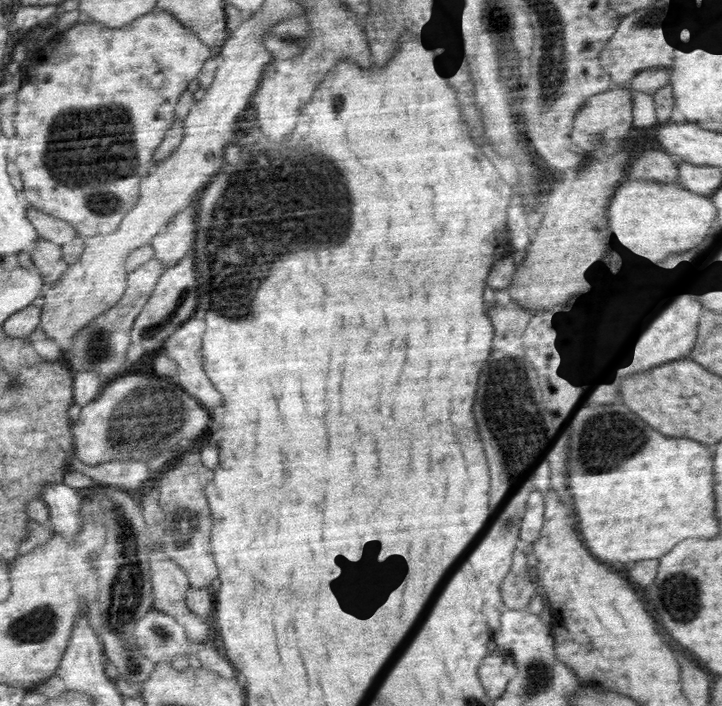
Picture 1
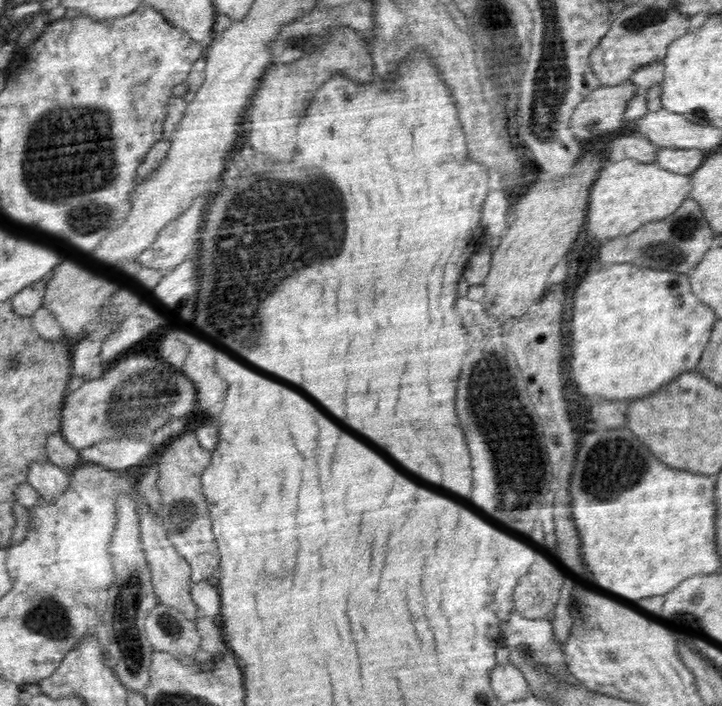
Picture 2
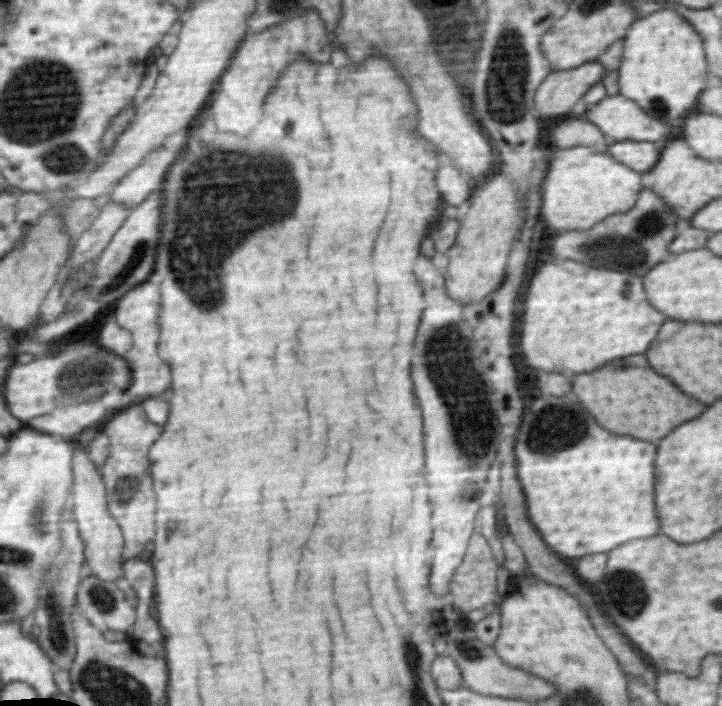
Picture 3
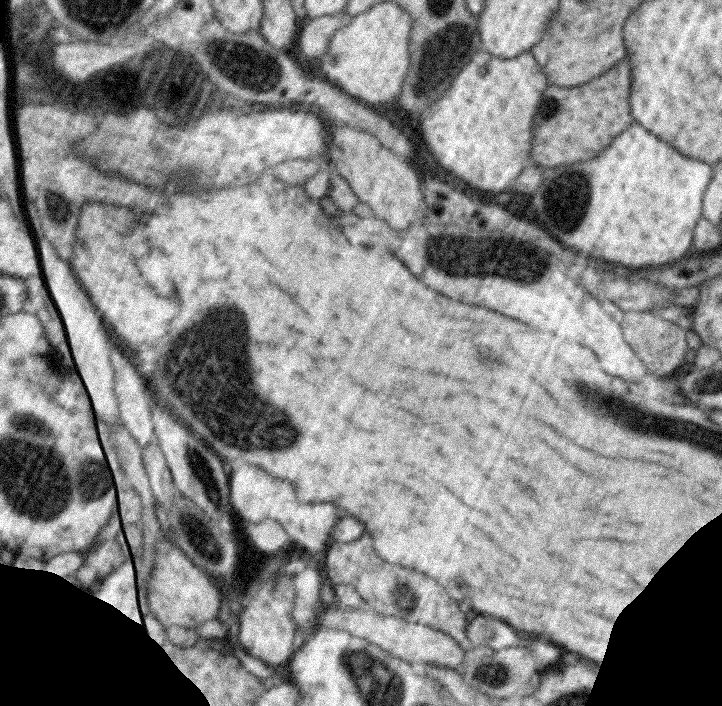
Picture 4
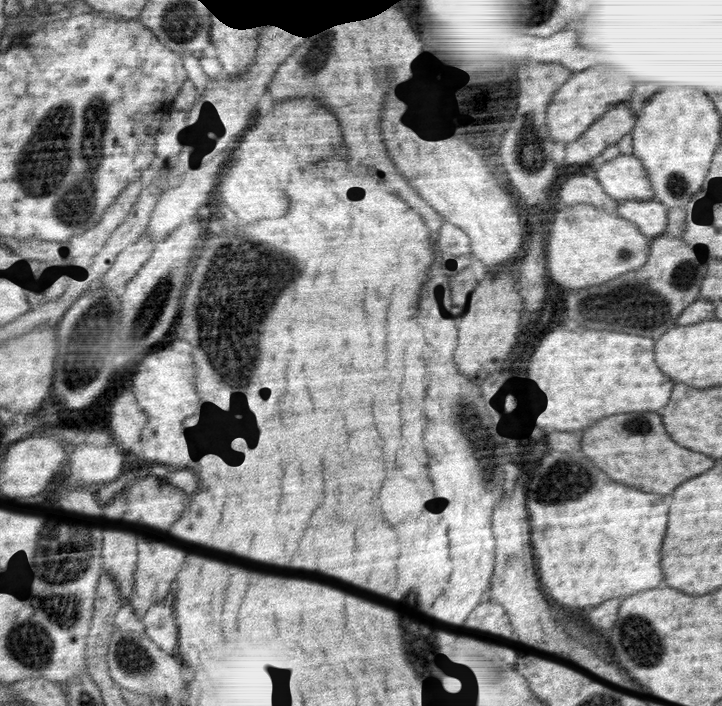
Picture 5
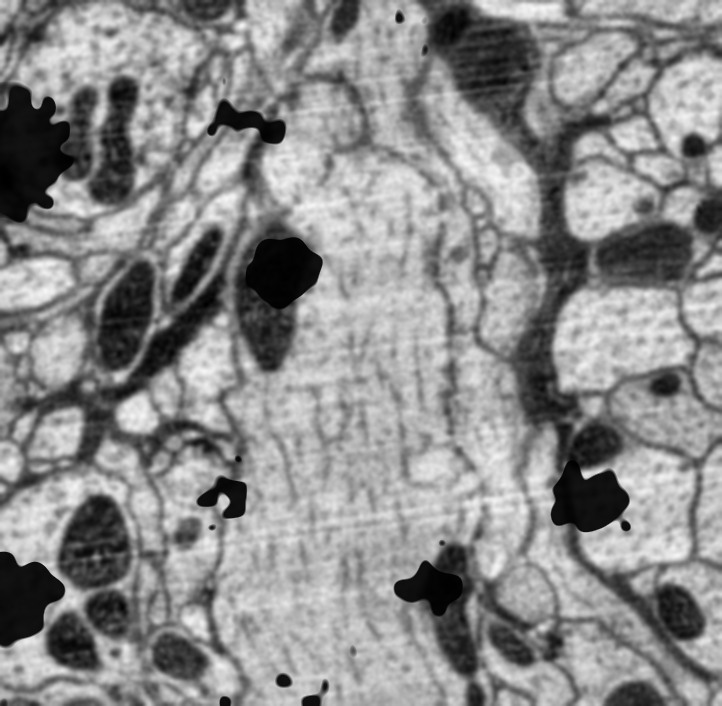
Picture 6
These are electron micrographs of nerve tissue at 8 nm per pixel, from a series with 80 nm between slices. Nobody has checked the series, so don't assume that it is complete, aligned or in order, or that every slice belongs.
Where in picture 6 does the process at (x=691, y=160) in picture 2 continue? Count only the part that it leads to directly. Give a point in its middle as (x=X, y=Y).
(x=663, y=169)

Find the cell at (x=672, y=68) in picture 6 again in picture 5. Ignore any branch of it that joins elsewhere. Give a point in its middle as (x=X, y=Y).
(x=676, y=135)

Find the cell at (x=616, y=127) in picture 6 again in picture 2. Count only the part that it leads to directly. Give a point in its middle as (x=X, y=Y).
(x=670, y=130)

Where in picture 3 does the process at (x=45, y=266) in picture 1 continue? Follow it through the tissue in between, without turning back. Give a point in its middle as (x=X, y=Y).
(x=3, y=208)

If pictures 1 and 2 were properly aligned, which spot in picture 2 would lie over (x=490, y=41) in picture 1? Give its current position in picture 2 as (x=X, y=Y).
(x=494, y=38)

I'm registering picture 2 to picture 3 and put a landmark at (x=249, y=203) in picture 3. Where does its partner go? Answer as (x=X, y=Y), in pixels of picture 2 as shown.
(x=299, y=246)

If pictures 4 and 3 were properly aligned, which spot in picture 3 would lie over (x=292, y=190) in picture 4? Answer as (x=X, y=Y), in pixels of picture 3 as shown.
(x=423, y=188)

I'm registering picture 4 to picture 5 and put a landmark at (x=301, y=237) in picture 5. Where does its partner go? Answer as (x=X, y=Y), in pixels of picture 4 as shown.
(x=211, y=301)

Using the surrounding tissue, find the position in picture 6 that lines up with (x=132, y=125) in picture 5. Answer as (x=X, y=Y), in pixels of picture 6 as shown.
(x=158, y=106)

